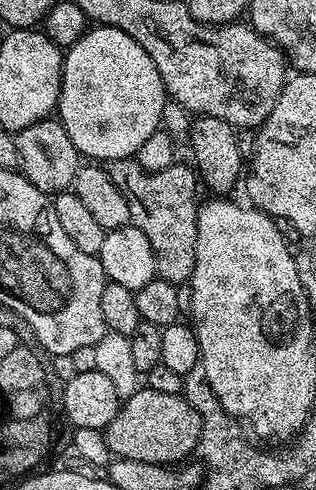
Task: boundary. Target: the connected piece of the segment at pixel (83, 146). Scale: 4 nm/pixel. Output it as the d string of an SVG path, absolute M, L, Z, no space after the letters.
M92 25L82 37L78 37L78 41L74 41L74 45L64 51L58 118L70 141L74 141L74 149L85 160L133 158L136 151L142 149L146 137L161 130L160 118L165 102L166 92L162 77L154 61L150 61L150 53L146 53L146 49L142 49L142 45L138 45L138 41L130 37L130 33L122 33L122 29L117 27Z

